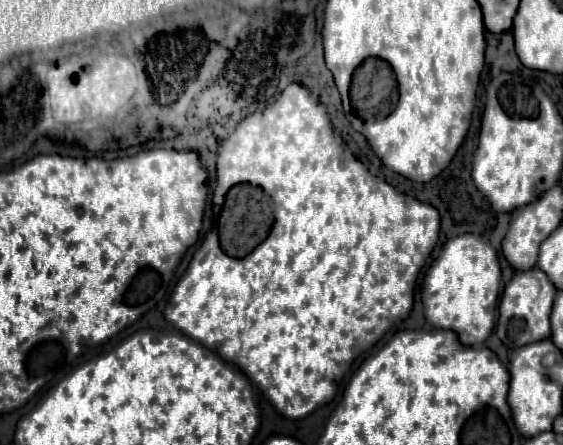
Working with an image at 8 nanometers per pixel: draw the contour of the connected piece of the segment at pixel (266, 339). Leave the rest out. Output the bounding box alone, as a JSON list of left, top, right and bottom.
[165,82,439,418]

